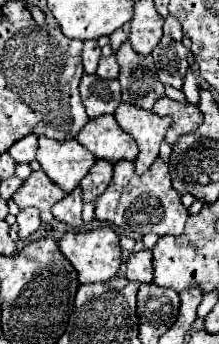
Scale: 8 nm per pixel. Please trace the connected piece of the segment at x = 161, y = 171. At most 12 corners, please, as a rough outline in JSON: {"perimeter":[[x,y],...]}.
{"perimeter":[[160,157],[144,175],[114,163],[96,219],[180,235],[188,219]]}

